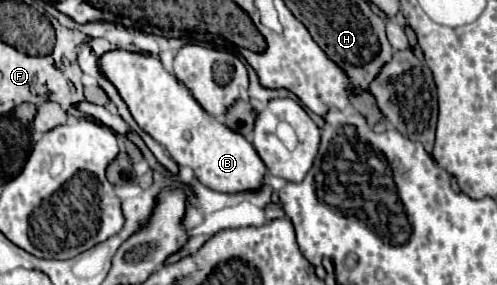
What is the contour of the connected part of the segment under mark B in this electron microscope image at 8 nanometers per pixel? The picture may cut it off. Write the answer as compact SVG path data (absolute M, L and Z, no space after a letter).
M115 49L103 53L97 59L97 65L101 75L115 85L121 99L127 103L137 125L159 145L167 147L179 165L191 167L203 185L225 193L259 189L263 183L265 165L259 159L255 147L239 133L229 131L229 127L209 115L193 99L191 91L175 75L165 71L157 57Z

